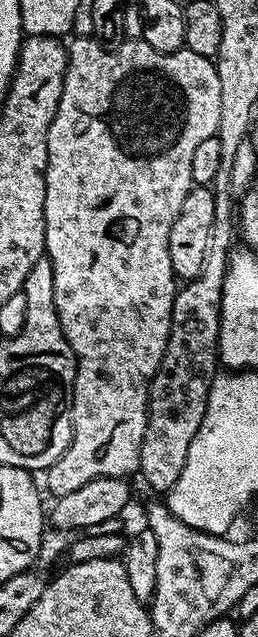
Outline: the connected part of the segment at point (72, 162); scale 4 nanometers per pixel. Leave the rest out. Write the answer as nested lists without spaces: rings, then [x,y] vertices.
[[[95,36],[75,37],[71,38],[72,45],[70,41],[67,46],[68,70],[64,76],[62,99],[48,128],[48,170],[44,172],[46,175],[44,247],[46,255],[52,261],[54,271],[56,314],[72,352],[76,354],[76,378],[72,388],[72,441],[68,444],[68,450],[46,471],[48,489],[52,492],[53,498],[70,495],[70,491],[78,491],[78,487],[86,487],[86,483],[99,477],[128,479],[131,478],[131,473],[135,474],[139,470],[140,448],[148,426],[148,386],[152,384],[152,376],[156,373],[162,355],[166,351],[168,332],[172,326],[172,308],[178,288],[178,278],[170,263],[168,242],[170,227],[174,227],[174,219],[178,219],[178,211],[182,211],[182,203],[194,187],[190,175],[194,151],[205,139],[216,135],[218,119],[221,118],[222,112],[222,90],[218,84],[218,71],[213,58],[194,55],[194,51],[190,51],[187,47],[173,53],[154,51],[154,47],[150,47],[150,43],[142,39],[124,42],[121,40],[115,47],[109,47]]]

